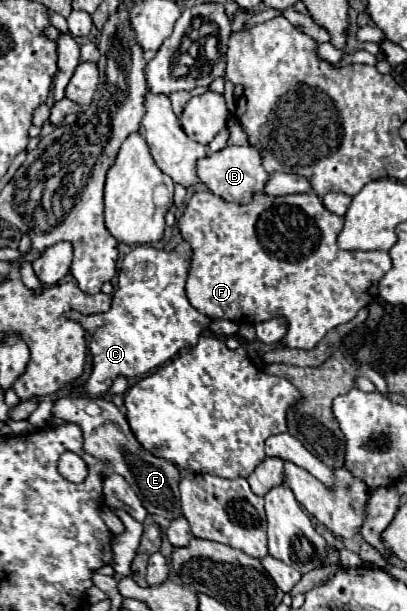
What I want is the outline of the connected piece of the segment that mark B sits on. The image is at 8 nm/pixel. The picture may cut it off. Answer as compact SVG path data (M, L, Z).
M231 146L197 160L197 176L215 196L233 204L249 204L269 182L269 172L263 168L263 158L253 146Z

